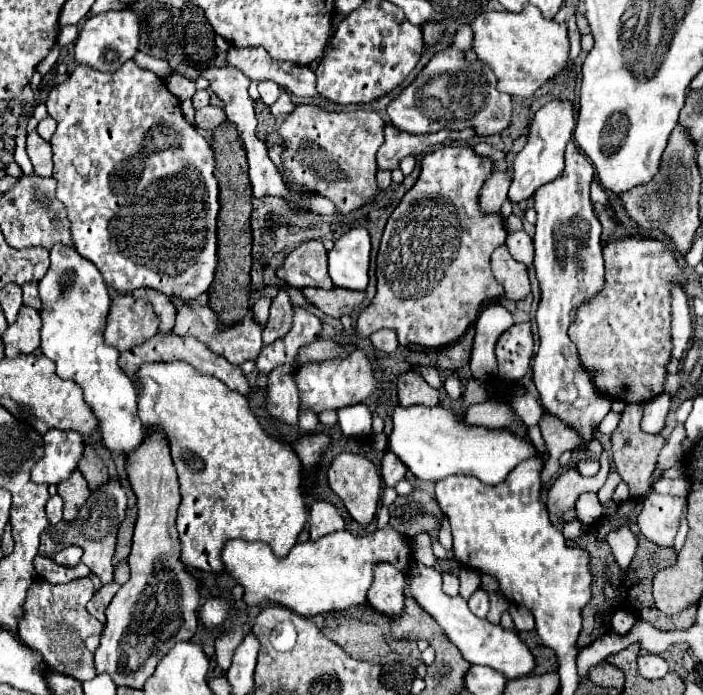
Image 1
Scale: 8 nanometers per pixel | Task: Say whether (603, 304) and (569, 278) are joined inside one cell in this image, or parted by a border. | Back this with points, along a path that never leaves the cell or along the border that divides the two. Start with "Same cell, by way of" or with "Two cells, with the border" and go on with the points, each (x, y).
Two cells, with the border (604, 255), (606, 264), (604, 290), (600, 291), (600, 294), (593, 301), (578, 309), (576, 318), (569, 328)

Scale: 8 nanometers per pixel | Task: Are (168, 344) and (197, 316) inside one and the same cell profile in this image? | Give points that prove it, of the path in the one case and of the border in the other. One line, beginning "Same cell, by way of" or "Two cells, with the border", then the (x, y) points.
Two cells, with the border (173, 332), (180, 337), (194, 337), (194, 339), (197, 339), (201, 344), (204, 344), (208, 349), (216, 353), (216, 355), (221, 355), (229, 362)

